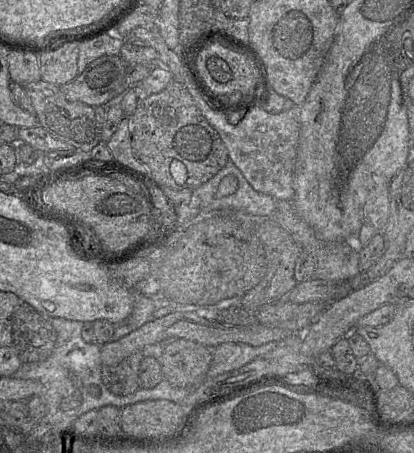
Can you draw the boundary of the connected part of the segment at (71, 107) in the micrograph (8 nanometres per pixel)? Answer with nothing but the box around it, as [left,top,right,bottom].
[22,80,102,153]

